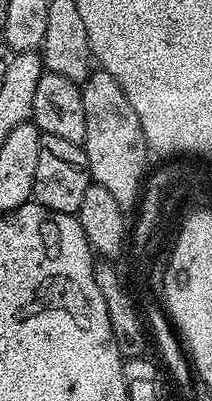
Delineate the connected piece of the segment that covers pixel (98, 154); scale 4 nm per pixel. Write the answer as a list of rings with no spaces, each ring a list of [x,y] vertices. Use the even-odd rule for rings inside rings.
[[[98,69],[81,83],[84,100],[84,149],[90,165],[90,177],[108,192],[123,208],[130,208],[139,201],[144,179],[148,174],[146,150],[138,130],[134,111],[119,94],[118,87]]]

